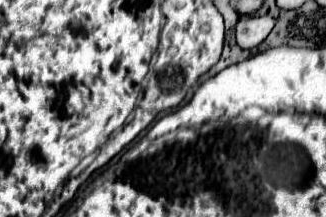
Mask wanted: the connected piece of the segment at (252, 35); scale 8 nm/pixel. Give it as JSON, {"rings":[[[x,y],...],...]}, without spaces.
{"rings":[[[272,16],[240,18],[236,24],[236,42],[242,50],[252,50],[266,40],[272,28],[274,28]]]}

